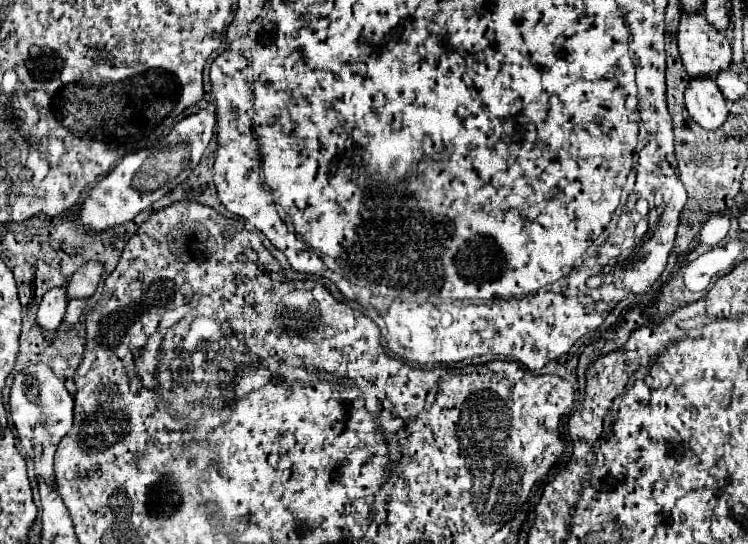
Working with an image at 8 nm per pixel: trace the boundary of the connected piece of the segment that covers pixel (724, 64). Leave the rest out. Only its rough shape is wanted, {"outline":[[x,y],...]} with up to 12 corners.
{"outline":[[681,15],[679,53],[689,77],[717,77],[731,43],[705,19]]}

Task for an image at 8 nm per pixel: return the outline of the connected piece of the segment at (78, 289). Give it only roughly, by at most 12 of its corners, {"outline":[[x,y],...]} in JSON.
{"outline":[[89,261],[67,283],[69,299],[95,293],[103,265]]}

